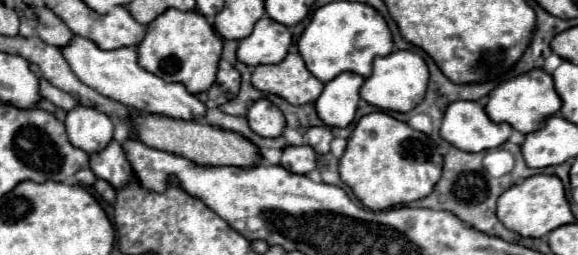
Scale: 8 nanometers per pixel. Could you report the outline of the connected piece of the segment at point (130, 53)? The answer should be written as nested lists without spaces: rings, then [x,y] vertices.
[[[73,35],[69,41],[69,47],[61,47],[63,57],[71,65],[73,73],[89,87],[99,91],[101,95],[119,101],[127,107],[133,107],[143,113],[153,113],[153,115],[163,115],[163,117],[173,117],[173,119],[189,119],[193,115],[203,117],[205,115],[205,103],[201,103],[195,95],[191,95],[181,83],[167,83],[161,77],[145,71],[137,63],[137,51],[135,47],[119,47],[113,51],[103,51],[99,49],[93,41]]]

